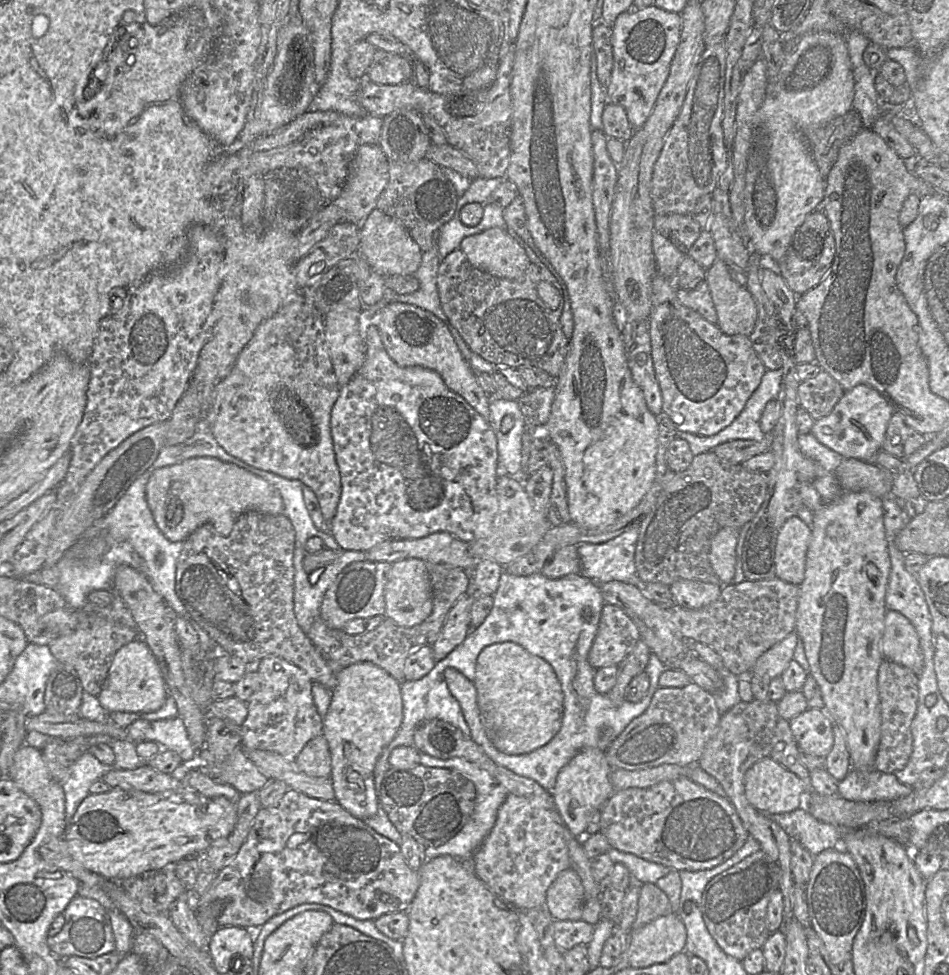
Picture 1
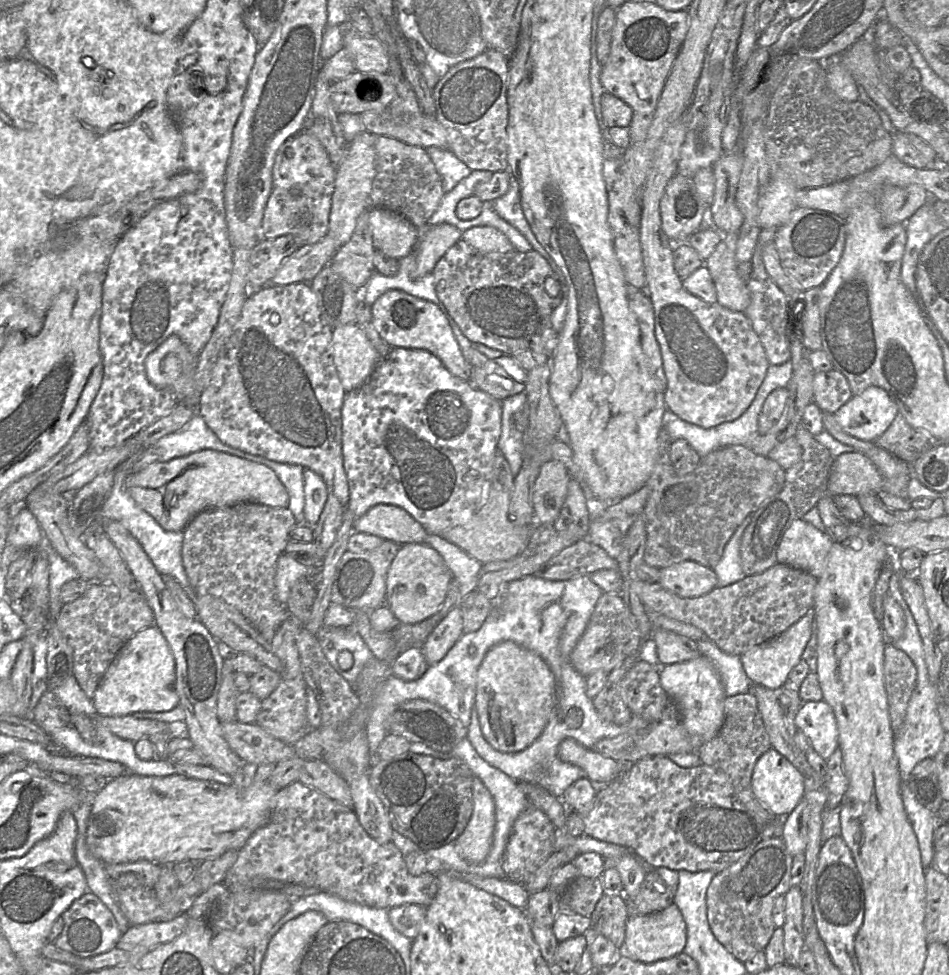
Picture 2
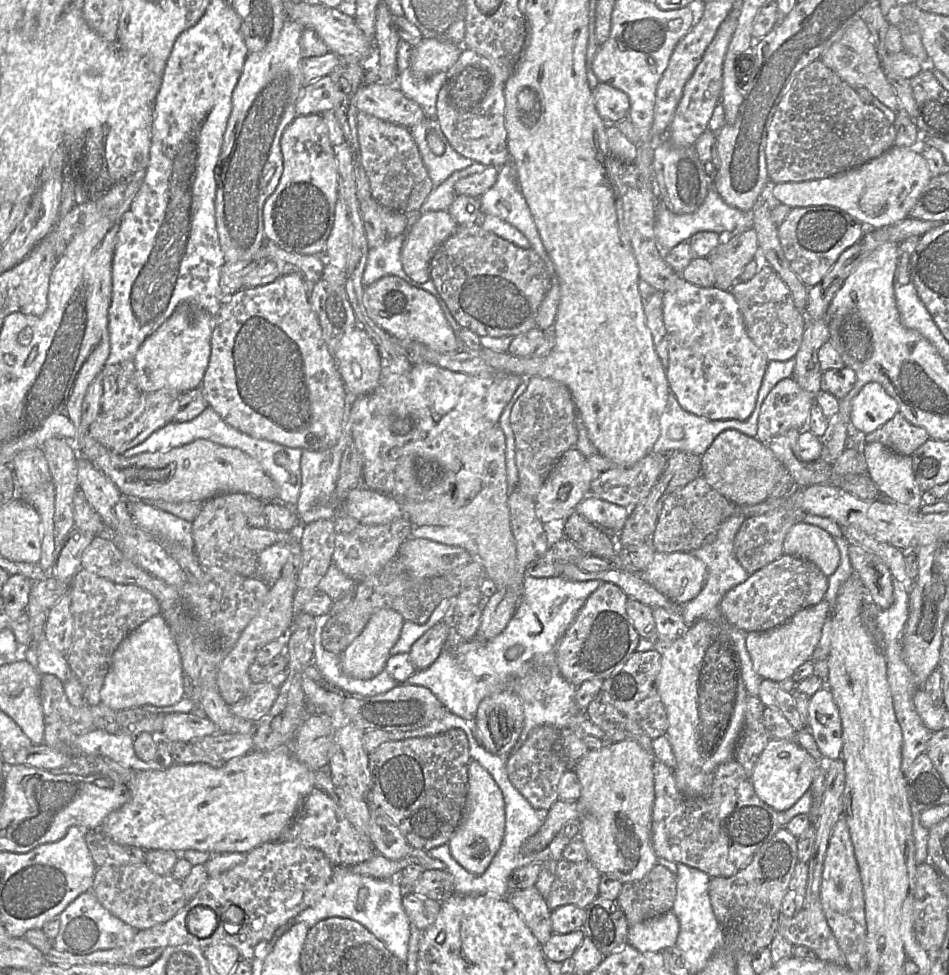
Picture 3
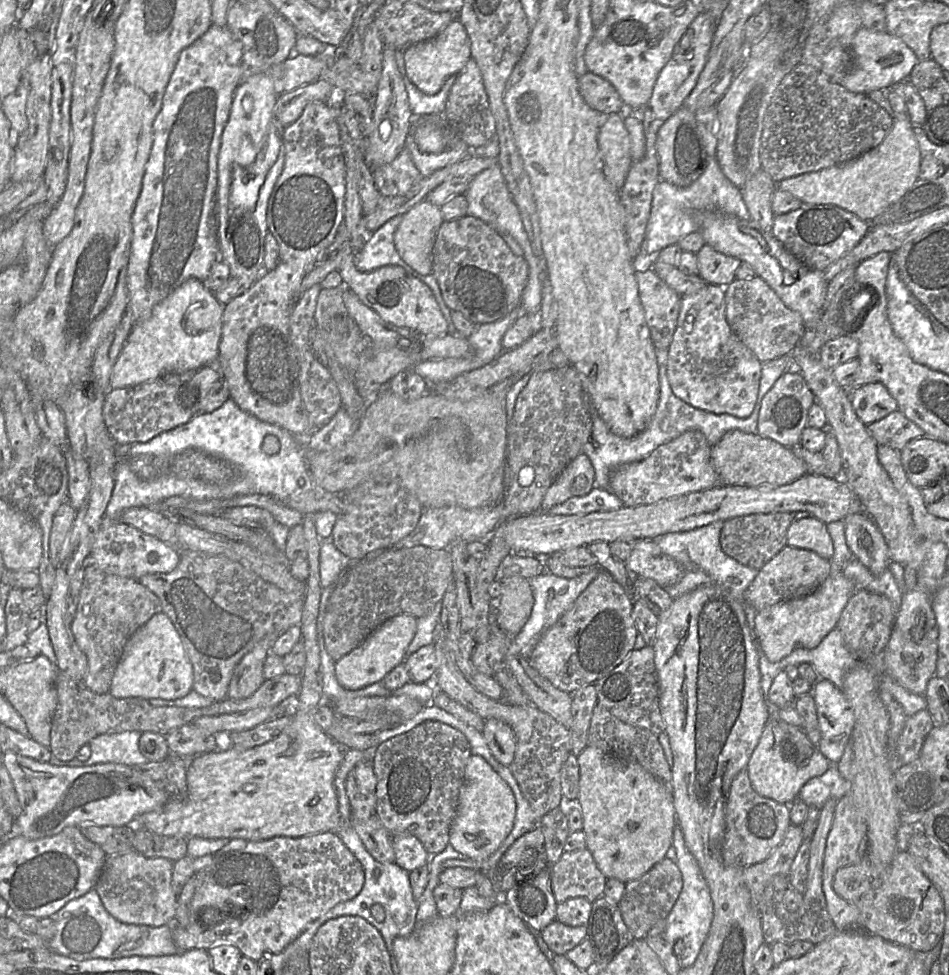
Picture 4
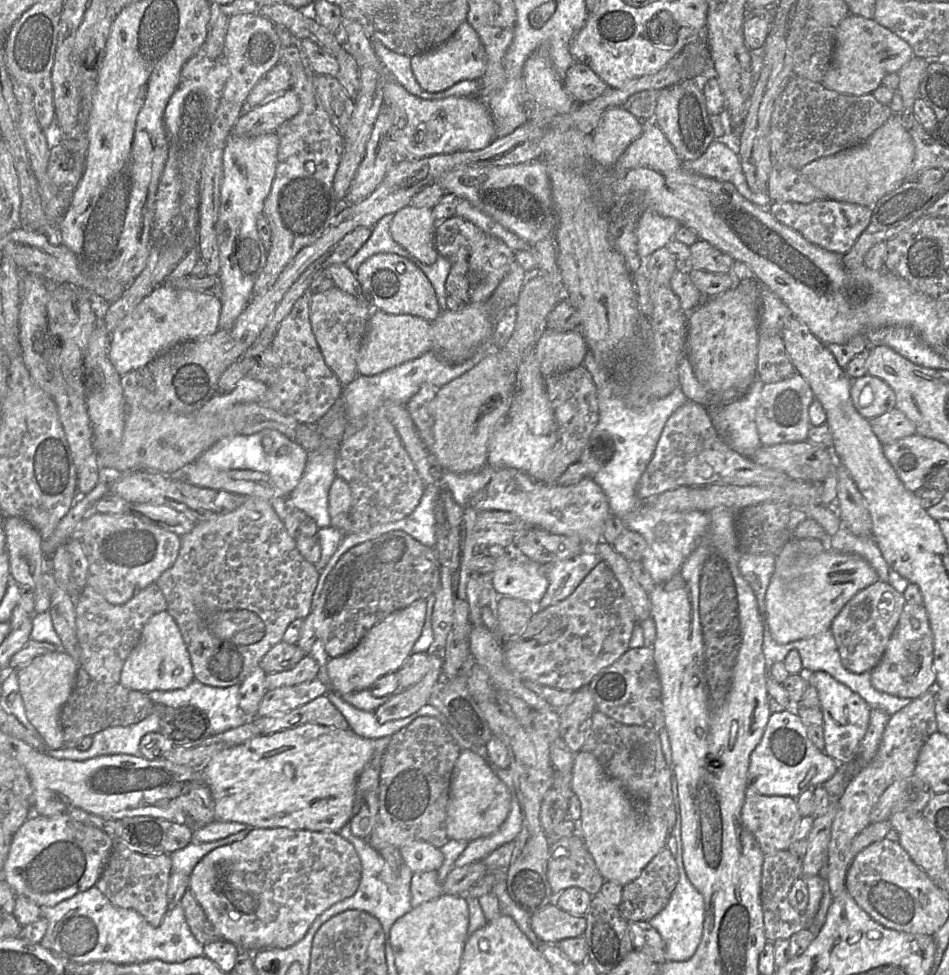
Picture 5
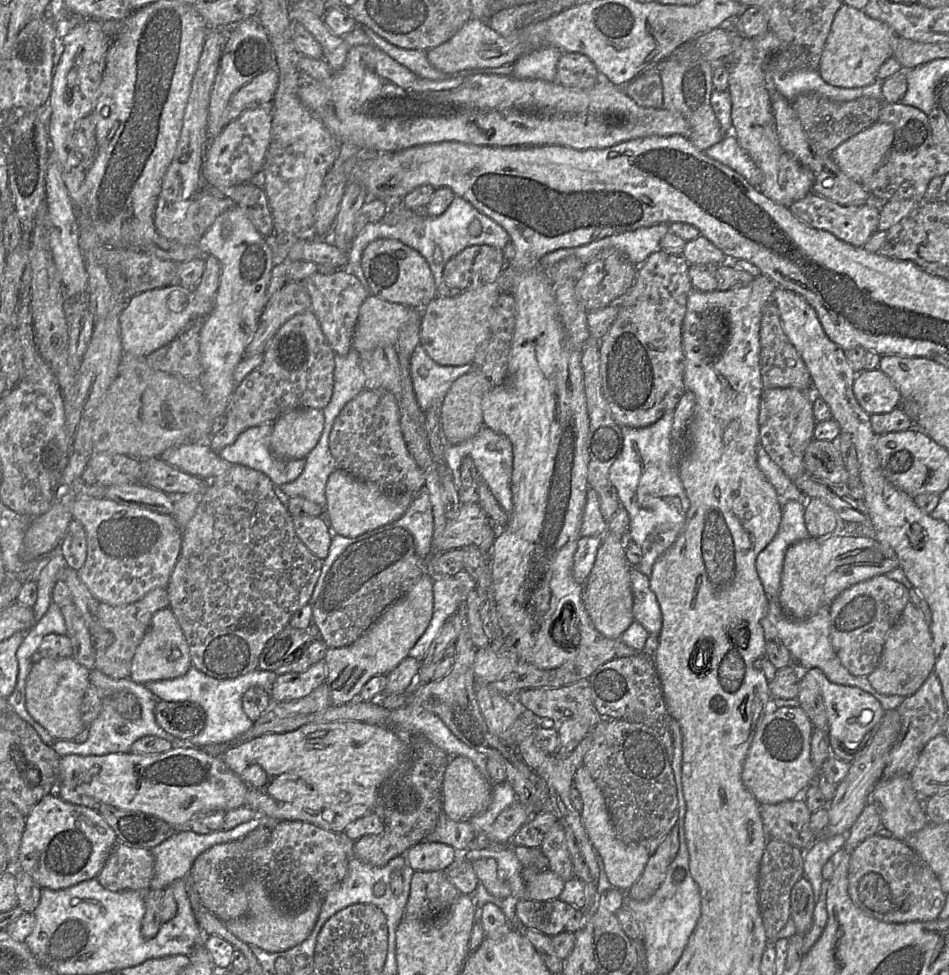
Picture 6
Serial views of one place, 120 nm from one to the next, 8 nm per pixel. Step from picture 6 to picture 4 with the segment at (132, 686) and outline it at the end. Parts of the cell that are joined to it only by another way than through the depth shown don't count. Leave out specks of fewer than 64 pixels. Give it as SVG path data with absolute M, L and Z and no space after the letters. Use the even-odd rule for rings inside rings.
M130 731L117 734L102 734L93 738L88 744L91 756L86 761L74 758L60 761L52 756L49 763L54 766L86 767L95 764L116 763L127 766L141 765L149 762L139 750L142 732Z

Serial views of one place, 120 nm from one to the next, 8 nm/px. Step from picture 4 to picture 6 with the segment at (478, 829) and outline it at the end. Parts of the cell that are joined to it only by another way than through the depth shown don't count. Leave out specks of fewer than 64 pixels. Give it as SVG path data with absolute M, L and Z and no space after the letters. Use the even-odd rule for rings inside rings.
M451 757L443 779L443 812L453 821L470 820L487 809L492 799L493 785L485 780L467 757Z

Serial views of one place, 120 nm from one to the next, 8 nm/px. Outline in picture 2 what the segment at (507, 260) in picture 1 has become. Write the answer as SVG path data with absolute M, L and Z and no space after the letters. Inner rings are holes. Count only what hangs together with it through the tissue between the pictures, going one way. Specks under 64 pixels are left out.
M472 227L461 235L467 244L484 254L507 253L514 249L508 238L494 227Z

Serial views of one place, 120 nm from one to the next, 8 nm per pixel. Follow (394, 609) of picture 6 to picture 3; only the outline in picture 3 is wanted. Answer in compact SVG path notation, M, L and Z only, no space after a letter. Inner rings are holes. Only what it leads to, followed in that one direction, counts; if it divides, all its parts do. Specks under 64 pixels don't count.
M380 609L369 619L361 634L340 654L340 669L348 677L367 680L377 676L385 667L390 652L404 625L403 616L392 609Z

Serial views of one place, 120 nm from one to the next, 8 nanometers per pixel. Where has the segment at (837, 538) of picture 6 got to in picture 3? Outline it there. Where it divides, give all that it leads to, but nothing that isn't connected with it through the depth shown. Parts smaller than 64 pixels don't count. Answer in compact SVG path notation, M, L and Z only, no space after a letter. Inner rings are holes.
M805 522L796 523L787 532L783 553L814 563L827 577L837 569L840 560L833 537L825 530ZM826 599L797 612L785 623L767 630L749 632L746 648L754 671L764 680L778 683L790 678L796 669L811 658L821 638L822 628L831 616L831 605Z

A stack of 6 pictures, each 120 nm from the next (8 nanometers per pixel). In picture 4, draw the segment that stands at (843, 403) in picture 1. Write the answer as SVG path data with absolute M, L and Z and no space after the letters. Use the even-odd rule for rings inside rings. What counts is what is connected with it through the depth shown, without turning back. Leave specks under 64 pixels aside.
M872 382L855 388L850 397L853 410L866 426L898 409L897 401L888 389L879 382Z

